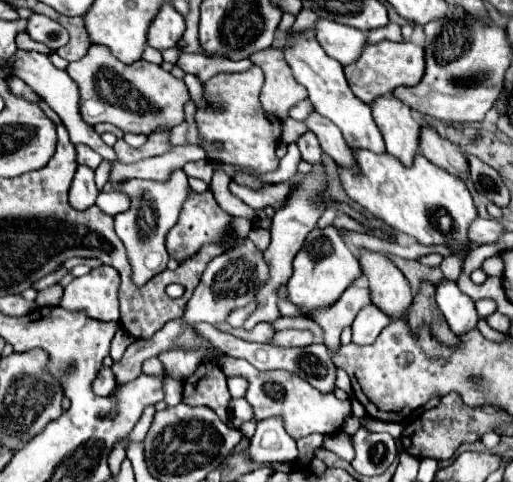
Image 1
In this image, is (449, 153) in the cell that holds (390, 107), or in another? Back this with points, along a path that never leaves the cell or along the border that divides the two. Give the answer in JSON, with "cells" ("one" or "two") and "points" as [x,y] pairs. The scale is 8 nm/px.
{"cells":"two","points":[[421,153],[420,138],[423,123]]}

